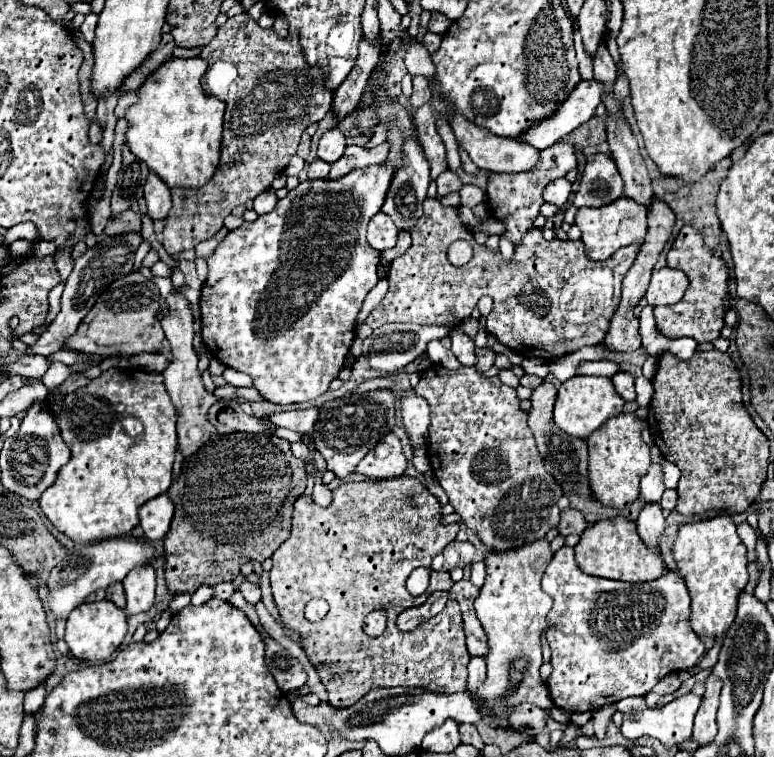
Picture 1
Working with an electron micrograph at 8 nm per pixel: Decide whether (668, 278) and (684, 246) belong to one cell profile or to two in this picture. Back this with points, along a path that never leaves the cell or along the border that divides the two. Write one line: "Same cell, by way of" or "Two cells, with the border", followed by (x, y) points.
Two cells, with the border (654, 308), (676, 305), (683, 298), (690, 283), (689, 278), (683, 271), (667, 266)

